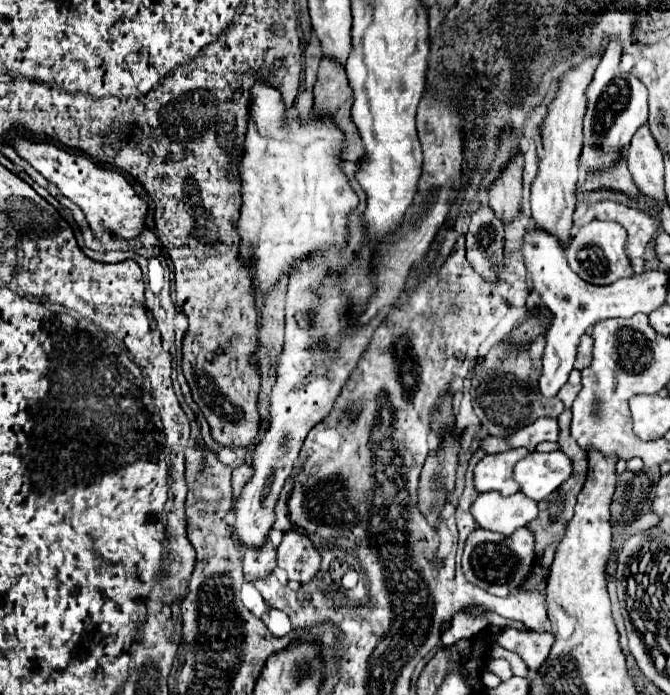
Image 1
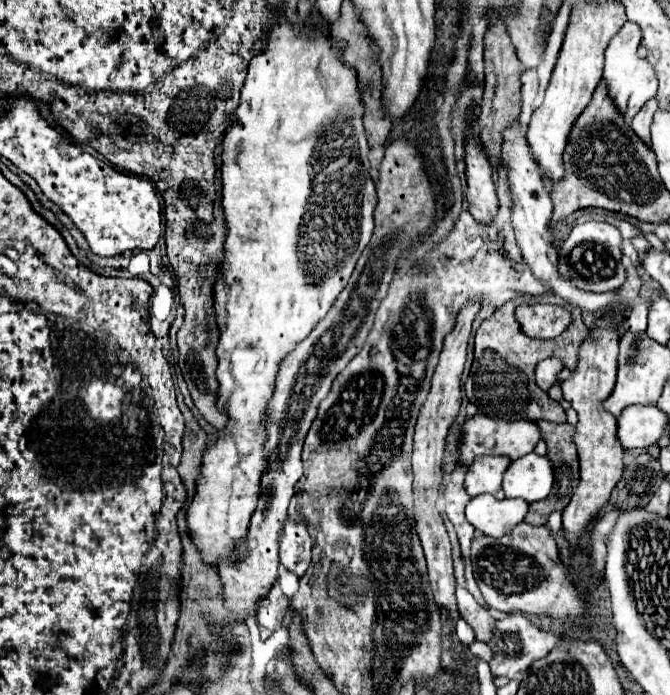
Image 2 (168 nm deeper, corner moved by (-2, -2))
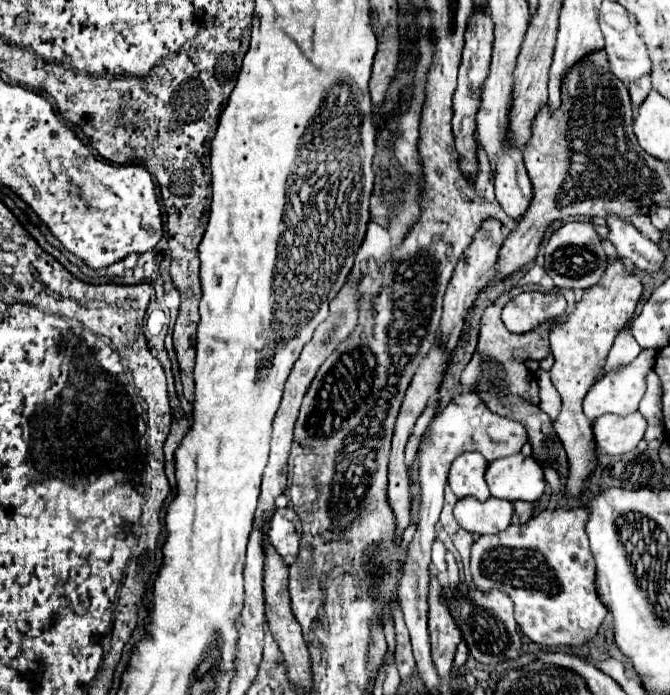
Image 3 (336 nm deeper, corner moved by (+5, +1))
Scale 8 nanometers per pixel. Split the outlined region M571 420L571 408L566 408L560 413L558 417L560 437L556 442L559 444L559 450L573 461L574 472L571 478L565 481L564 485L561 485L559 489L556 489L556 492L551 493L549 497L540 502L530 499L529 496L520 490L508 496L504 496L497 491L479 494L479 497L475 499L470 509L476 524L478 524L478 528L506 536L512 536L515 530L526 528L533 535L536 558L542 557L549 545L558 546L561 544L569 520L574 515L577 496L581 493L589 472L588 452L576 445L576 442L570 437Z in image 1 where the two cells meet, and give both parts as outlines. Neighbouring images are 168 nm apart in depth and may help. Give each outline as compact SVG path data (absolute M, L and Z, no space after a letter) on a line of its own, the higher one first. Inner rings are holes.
M566 408L560 413L558 417L558 423L560 426L560 437L556 442L559 450L565 453L566 457L569 457L573 461L574 472L568 481L565 481L564 485L561 485L556 492L551 493L549 497L538 502L538 517L537 520L526 525L526 529L532 533L534 538L534 549L536 558L542 557L545 550L549 545L558 546L561 544L563 536L565 536L566 527L568 527L569 520L572 519L574 515L574 507L577 503L577 496L581 493L583 489L583 484L587 480L587 475L589 472L589 458L588 452L581 449L579 445L573 438L570 437L570 425L572 420L572 410L571 408Z
M520 490L508 496L489 491L479 494L470 510L478 528L512 536L515 530L537 520L538 502Z

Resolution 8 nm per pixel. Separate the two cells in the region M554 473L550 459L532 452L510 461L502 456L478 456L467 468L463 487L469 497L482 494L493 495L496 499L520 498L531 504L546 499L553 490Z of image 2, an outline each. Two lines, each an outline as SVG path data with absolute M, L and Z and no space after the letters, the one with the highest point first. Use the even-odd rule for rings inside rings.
M532 452L510 461L502 479L505 498L520 498L531 504L546 499L553 490L550 459Z
M478 456L467 468L463 487L469 497L482 494L493 495L496 499L505 498L502 479L510 459L502 456Z

